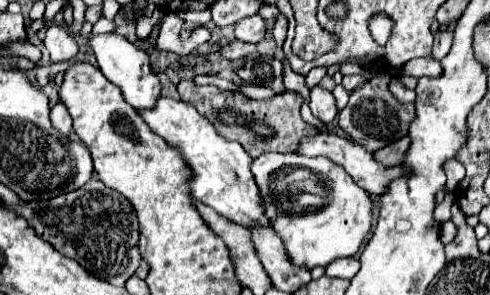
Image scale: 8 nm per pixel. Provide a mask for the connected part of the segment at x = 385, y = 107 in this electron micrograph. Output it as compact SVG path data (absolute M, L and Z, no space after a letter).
M376 75L364 87L356 89L350 95L348 105L338 113L338 117L340 117L338 125L346 133L346 137L354 143L362 143L362 147L366 151L374 153L374 151L386 147L388 143L394 143L406 135L408 123L410 123L410 119L414 119L414 103L400 105L392 97L388 83L384 83L384 75Z

